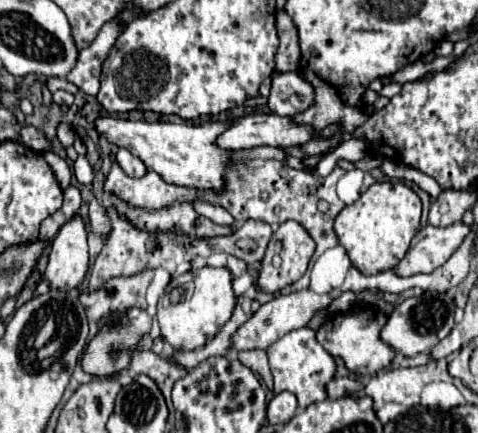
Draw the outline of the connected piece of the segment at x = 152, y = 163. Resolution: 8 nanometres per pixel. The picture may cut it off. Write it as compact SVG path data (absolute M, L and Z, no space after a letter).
M98 116L94 120L96 132L104 136L108 142L130 150L134 156L138 156L146 168L158 172L166 182L178 184L178 186L194 186L202 190L222 190L224 180L222 174L228 168L228 156L230 150L222 150L214 144L216 136L226 128L224 122L210 120L204 124L172 124L172 122L132 122L124 118L112 118L112 116Z

